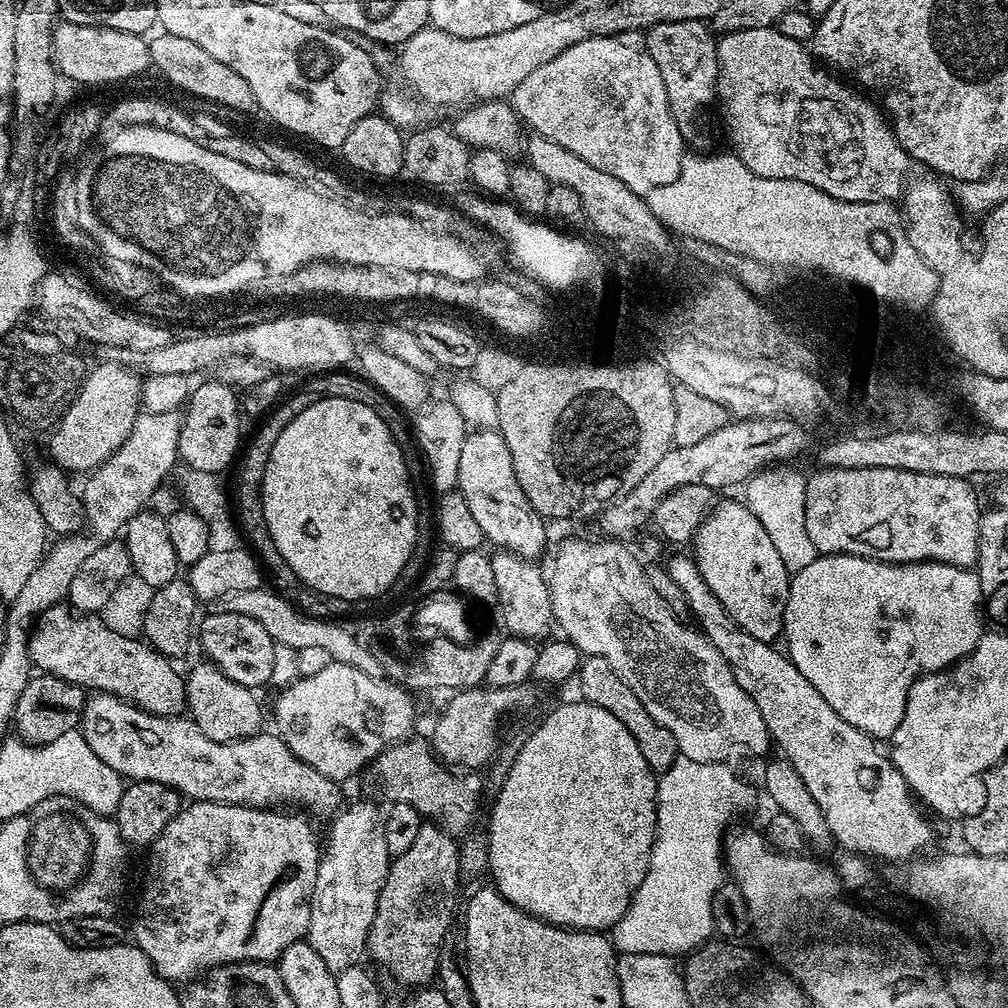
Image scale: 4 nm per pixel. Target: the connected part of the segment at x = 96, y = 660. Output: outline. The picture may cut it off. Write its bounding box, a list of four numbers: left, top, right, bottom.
[28,602,186,716]

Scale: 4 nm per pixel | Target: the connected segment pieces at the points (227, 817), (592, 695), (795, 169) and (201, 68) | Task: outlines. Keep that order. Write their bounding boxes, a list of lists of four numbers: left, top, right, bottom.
[[130,800,322,982],[579,656,680,774],[716,27,910,202],[148,31,256,112]]

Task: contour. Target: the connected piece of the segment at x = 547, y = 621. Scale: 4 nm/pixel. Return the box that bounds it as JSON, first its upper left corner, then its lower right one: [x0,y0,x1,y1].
[491,550,553,642]

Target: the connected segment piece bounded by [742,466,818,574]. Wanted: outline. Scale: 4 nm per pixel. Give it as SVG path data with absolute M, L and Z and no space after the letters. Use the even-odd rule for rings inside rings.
M769 466L756 475L751 476L743 485L743 503L762 522L766 534L770 534L770 542L774 542L774 550L782 557L782 566L790 574L806 570L810 562L818 555L814 542L810 542L810 534L806 534L806 476L805 473L794 472L790 466Z

